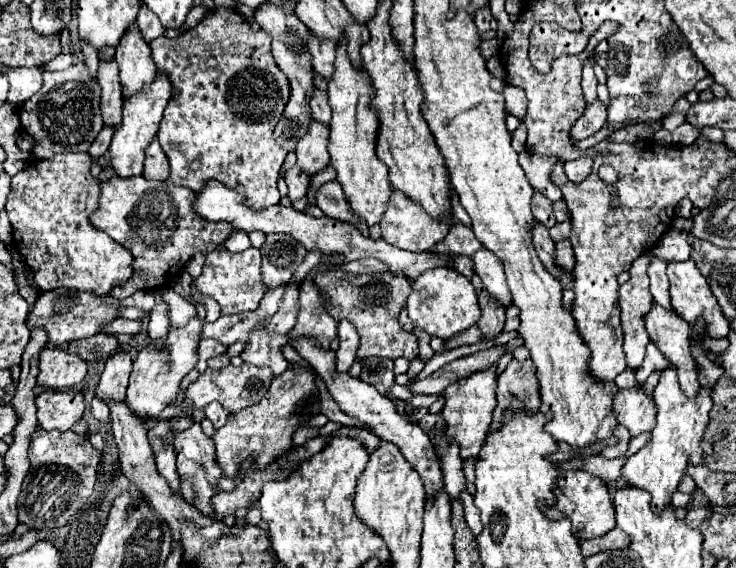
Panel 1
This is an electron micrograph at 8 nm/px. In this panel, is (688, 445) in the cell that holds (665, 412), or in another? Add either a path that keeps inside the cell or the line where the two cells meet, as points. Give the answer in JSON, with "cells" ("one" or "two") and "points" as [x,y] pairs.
{"cells":"one","points":[[682,425]]}

